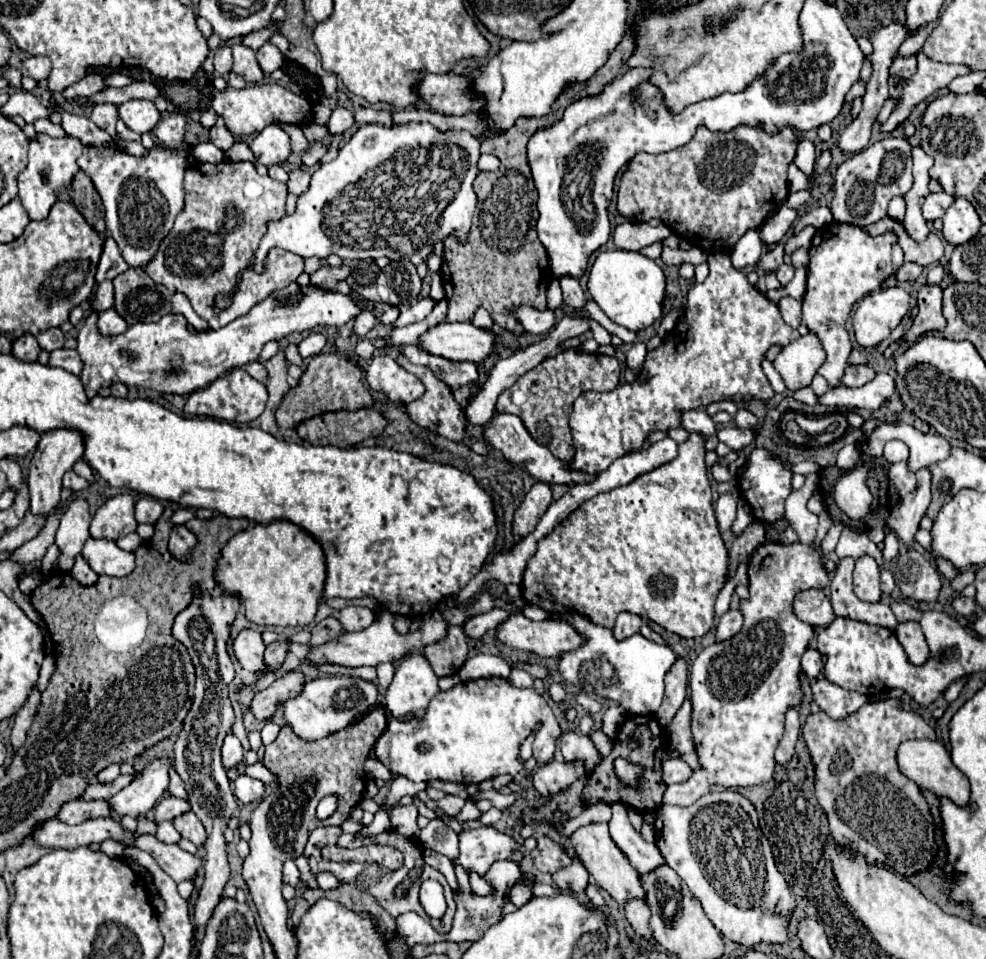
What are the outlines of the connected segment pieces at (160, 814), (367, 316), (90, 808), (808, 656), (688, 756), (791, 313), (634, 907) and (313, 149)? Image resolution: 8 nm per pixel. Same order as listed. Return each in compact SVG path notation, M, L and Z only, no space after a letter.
M164 794L162 800L160 800L158 806L156 806L154 820L156 820L156 822L162 822L162 820L174 820L176 816L188 812L190 808L192 808L192 806L188 804L186 798L176 798L176 796Z
M362 312L360 316L356 316L354 318L354 326L352 326L352 332L356 334L356 336L366 336L374 326L378 324L378 320L376 320L376 316L372 316L370 312Z
M70 800L58 812L58 820L66 824L80 824L88 818L108 818L112 812L108 800Z
M808 648L802 656L802 672L810 684L814 684L818 680L818 674L822 672L822 668L824 668L824 664L822 664L820 652L816 648Z
M686 700L682 704L682 708L678 710L678 714L674 716L672 724L668 726L668 738L670 738L670 746L678 752L678 756L696 770L698 768L698 758L696 758L696 750L694 750L694 744L692 744L690 712L692 712L690 700Z
M784 297L777 304L784 322L792 328L798 328L801 324L802 302L792 297Z
M630 900L626 904L626 918L632 924L634 932L642 940L646 940L646 942L652 940L652 932L648 928L648 924L650 924L650 912L648 912L648 906L642 900Z
M316 142L316 144L312 144L312 146L304 152L304 156L302 156L302 164L308 166L308 168L312 168L312 166L316 166L316 164L320 162L320 158L322 158L326 152L328 152L328 144L324 144L324 142Z

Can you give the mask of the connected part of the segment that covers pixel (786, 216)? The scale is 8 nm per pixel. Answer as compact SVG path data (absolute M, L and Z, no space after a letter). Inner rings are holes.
M782 204L774 214L770 214L764 224L760 226L760 238L766 244L778 244L792 228L792 224L796 222L798 212L786 204Z

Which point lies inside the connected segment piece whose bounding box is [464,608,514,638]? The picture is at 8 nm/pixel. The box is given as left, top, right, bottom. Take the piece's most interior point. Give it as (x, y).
(477, 625)

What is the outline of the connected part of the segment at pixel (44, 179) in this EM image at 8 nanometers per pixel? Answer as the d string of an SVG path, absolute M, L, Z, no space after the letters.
M36 134L28 142L28 166L18 176L18 198L28 212L30 220L44 220L58 196L70 186L74 174L80 170L76 160L82 156L82 142L74 136L52 138L48 134Z

